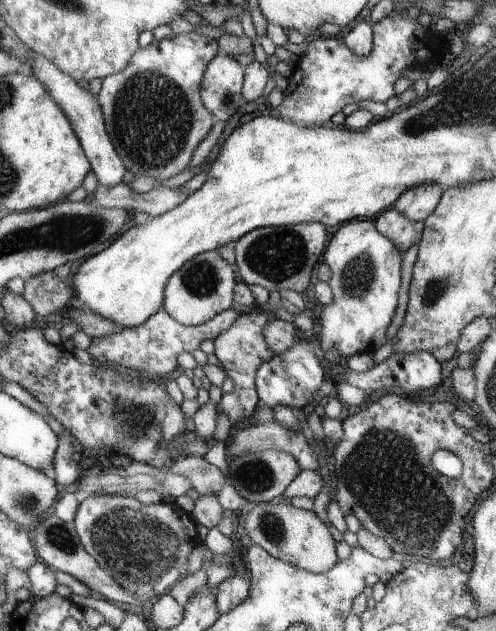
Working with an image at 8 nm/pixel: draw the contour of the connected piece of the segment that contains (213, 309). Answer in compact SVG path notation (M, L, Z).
M206 251L188 263L184 263L168 279L166 298L163 300L164 312L184 326L202 326L232 306L232 290L235 290L236 267L226 262L218 252Z

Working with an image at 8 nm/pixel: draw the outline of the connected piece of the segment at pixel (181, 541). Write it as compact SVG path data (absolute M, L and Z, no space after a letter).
M92 494L79 504L73 523L78 536L82 538L83 547L115 577L120 588L130 594L160 594L168 586L178 583L188 572L188 556L198 544L198 532L194 522L186 511L180 510L176 502L167 503L163 500L159 504L144 505L136 497Z

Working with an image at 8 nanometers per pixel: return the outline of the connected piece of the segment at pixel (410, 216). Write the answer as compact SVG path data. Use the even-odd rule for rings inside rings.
M422 184L416 188L408 188L398 202L394 203L393 209L406 216L406 220L423 222L435 211L443 191L438 184Z

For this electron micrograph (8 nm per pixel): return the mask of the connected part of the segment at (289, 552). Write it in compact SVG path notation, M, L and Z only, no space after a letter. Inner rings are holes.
M284 500L270 503L258 503L246 510L247 518L241 529L244 541L258 544L267 549L273 557L291 564L306 572L324 574L338 564L336 542L330 536L330 530L314 511L296 508Z

